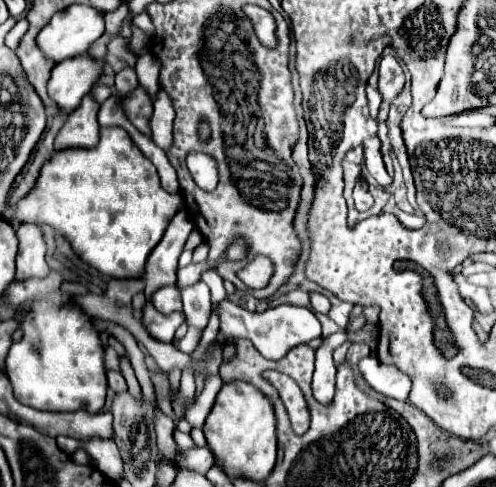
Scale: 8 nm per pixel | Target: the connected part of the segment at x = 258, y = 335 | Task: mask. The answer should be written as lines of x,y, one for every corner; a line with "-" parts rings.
224,300
220,306
220,330
224,332
226,338
252,340
252,344
260,350
260,354
270,358
270,360
278,360
290,348
294,348
298,344
306,344
314,338
320,338
320,334
322,334
322,326
310,308
280,304
276,308
268,308
268,310
258,314
258,312
248,312
230,300

